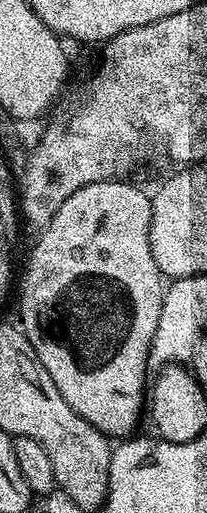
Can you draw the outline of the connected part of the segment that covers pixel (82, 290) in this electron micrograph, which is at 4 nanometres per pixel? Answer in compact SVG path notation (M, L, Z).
M118 178L97 181L93 185L85 185L77 189L53 213L53 221L38 232L39 240L27 259L27 268L23 271L23 284L19 287L19 319L21 330L27 336L29 345L37 353L41 365L45 365L45 373L53 377L53 385L61 392L61 397L69 401L72 409L89 425L93 425L103 435L108 437L127 437L139 423L139 414L145 411L145 392L149 387L149 360L151 358L151 342L157 333L157 321L161 321L161 305L165 290L165 277L157 269L157 261L153 261L153 249L149 249L149 225L151 224L151 195L131 183L119 183Z

